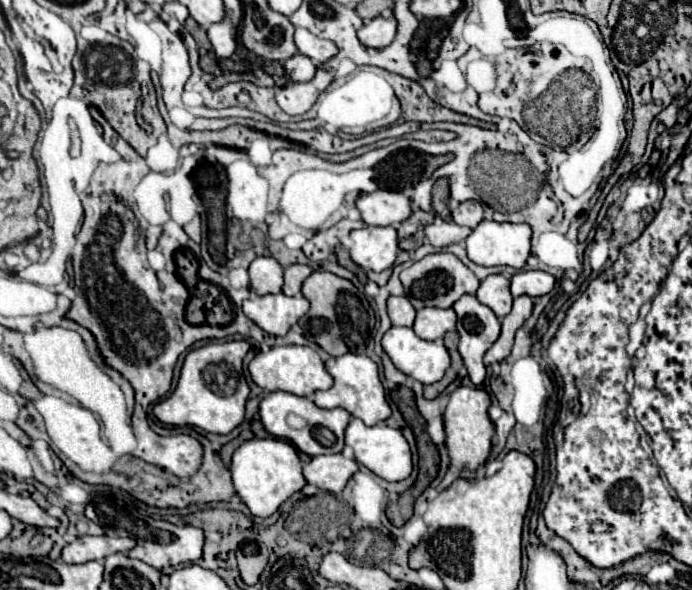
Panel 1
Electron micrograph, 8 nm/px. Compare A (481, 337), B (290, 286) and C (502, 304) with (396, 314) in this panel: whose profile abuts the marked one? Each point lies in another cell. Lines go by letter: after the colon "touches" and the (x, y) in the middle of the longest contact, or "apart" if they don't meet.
A: apart
B: apart
C: apart

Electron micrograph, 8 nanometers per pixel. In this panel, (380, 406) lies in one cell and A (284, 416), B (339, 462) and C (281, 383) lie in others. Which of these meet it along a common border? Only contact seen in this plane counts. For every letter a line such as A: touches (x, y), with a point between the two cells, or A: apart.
A: touches (330, 408)
B: apart
C: touches (331, 378)

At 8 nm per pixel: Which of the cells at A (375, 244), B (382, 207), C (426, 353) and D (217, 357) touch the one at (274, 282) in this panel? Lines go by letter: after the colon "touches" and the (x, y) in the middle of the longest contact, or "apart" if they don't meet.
A: apart
B: apart
C: apart
D: apart

